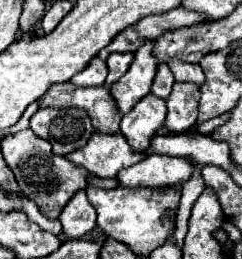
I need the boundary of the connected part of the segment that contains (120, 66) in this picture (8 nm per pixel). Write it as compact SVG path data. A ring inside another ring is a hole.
M113 53L107 59L107 67L109 67L109 75L107 75L107 83L105 87L109 87L113 81L117 81L133 63L133 53Z

